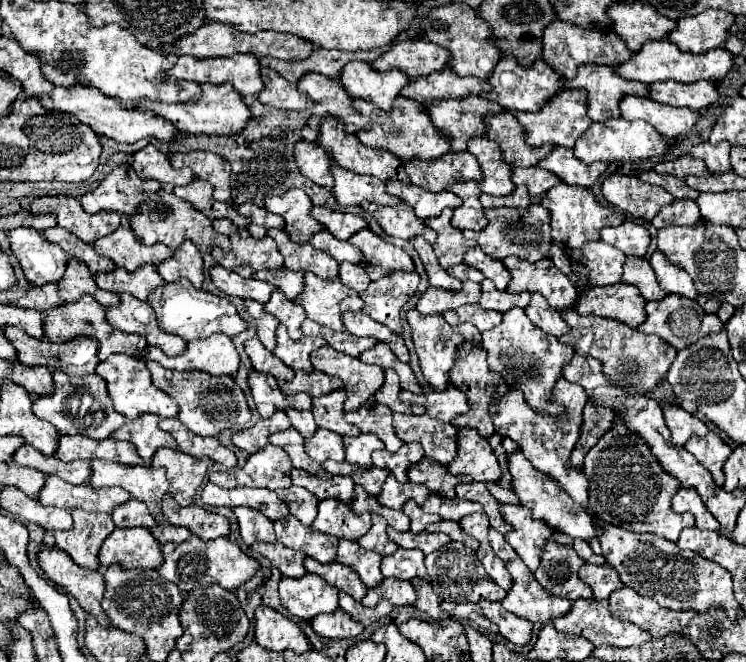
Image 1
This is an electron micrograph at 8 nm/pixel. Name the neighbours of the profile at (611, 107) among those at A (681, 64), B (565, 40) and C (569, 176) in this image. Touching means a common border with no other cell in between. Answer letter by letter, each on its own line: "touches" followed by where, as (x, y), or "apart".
A: touches (629, 79)
B: touches (590, 64)
C: apart

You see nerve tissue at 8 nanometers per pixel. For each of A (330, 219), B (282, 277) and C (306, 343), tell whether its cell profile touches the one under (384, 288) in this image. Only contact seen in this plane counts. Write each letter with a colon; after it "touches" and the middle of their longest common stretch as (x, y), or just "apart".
A: apart
B: apart
C: apart

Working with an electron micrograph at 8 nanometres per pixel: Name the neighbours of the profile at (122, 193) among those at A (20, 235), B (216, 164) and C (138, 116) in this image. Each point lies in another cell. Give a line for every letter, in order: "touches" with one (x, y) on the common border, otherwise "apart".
A: apart
B: apart
C: apart

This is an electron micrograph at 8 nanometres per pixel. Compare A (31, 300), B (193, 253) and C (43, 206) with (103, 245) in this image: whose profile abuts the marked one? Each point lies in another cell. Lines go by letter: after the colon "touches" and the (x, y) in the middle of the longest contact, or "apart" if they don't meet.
A: apart
B: touches (166, 259)
C: touches (106, 235)

